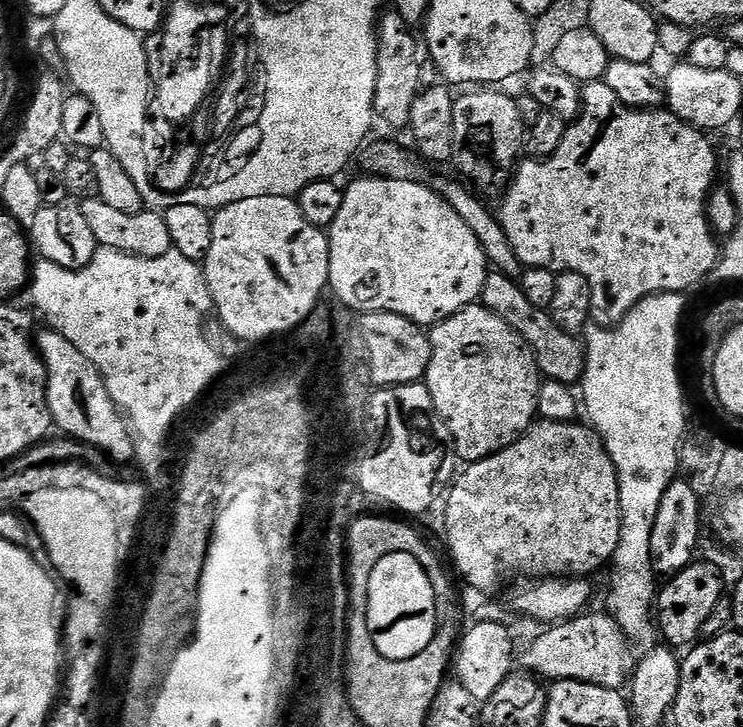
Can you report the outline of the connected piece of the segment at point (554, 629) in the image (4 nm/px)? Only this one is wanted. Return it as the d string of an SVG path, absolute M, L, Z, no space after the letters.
M604 612L590 613L561 621L560 624L545 629L521 656L519 653L519 667L541 679L548 677L552 682L584 681L603 688L621 689L627 683L630 674L630 642L611 615Z

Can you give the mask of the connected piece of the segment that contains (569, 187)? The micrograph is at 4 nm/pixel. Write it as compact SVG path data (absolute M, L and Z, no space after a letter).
M603 82L585 83L582 88L584 107L580 109L577 120L571 121L565 130L562 144L555 152L543 158L528 158L517 167L511 184L503 193L504 201L498 209L498 219L505 230L506 238L513 247L522 265L529 268L548 268L555 274L561 272L577 272L590 282L592 291L592 320L599 327L614 328L630 314L630 310L640 300L647 296L657 296L659 292L687 293L687 288L703 282L707 276L711 277L716 271L718 248L716 240L712 237L714 228L708 223L708 214L705 205L709 193L713 191L716 183L716 152L707 140L701 129L692 127L685 120L679 120L671 110L645 110L643 108L630 108L610 90L610 86Z

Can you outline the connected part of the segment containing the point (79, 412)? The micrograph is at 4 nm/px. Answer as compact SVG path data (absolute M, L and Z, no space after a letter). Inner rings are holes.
M44 330L41 336L39 333L34 343L48 371L48 408L52 411L53 425L84 444L97 444L116 460L131 461L133 433L120 409L110 398L106 382L90 358L86 358L86 354L82 354L74 342L66 342L62 334L51 330Z

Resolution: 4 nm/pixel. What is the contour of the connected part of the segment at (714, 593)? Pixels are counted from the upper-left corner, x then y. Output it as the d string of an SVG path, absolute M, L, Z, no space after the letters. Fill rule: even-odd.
M699 562L689 564L665 584L668 585L659 589L654 601L654 616L658 621L659 635L663 639L665 636L664 640L673 649L687 649L701 639L702 622L706 622L706 618L714 614L718 602L725 595L726 584L724 588L724 580L714 565Z

